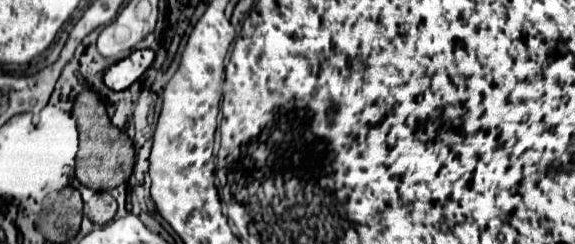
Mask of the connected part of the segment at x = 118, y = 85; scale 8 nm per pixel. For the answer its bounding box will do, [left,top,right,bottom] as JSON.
[104,49,154,91]

